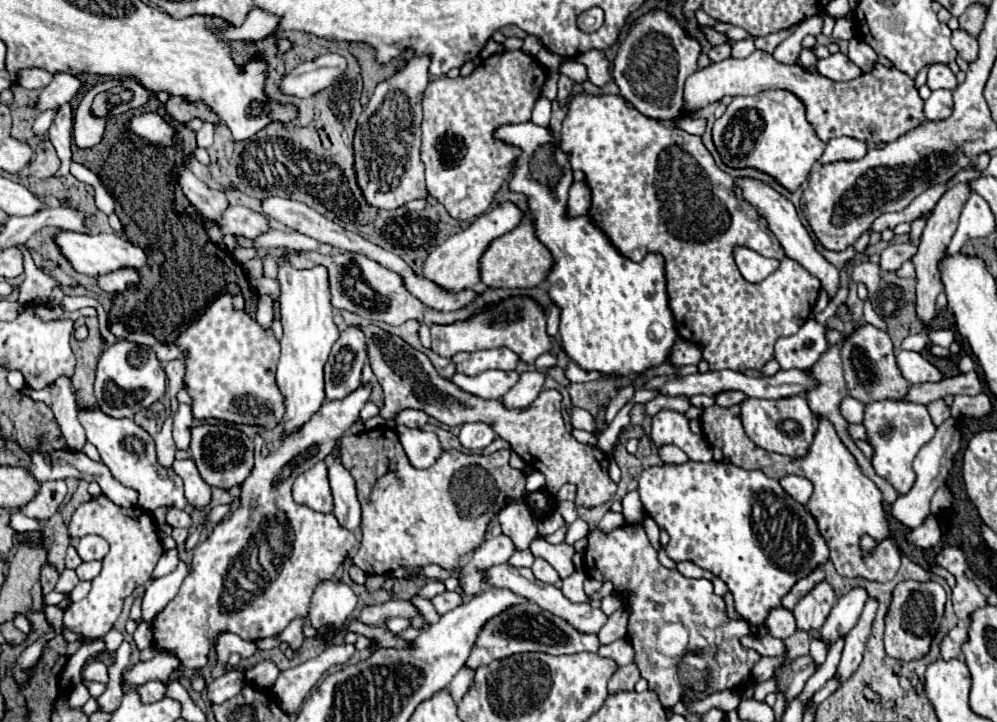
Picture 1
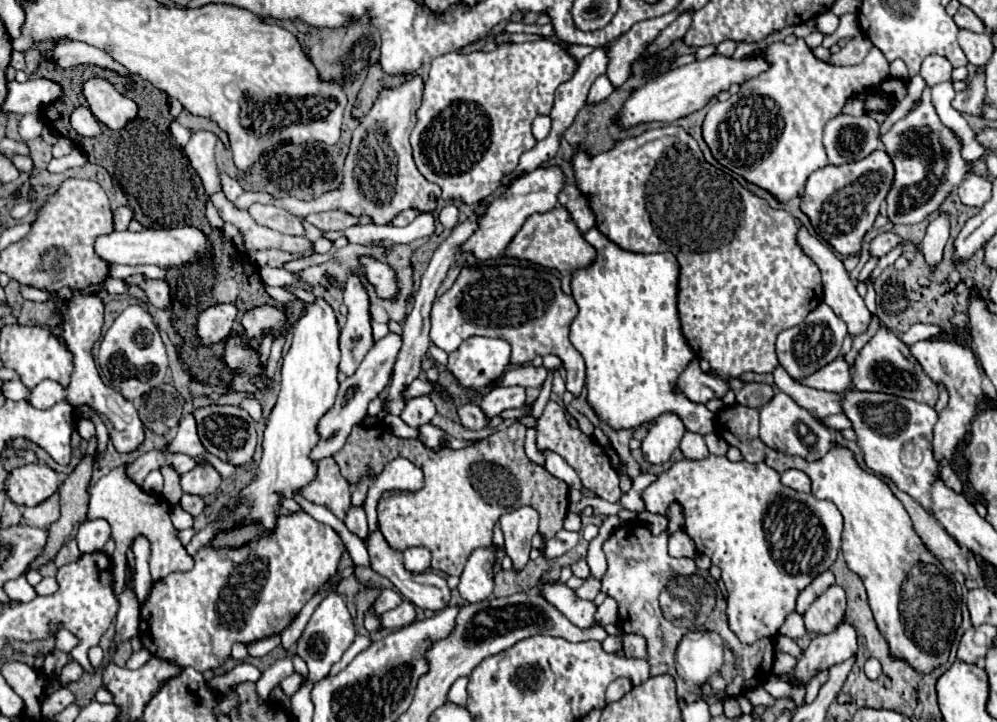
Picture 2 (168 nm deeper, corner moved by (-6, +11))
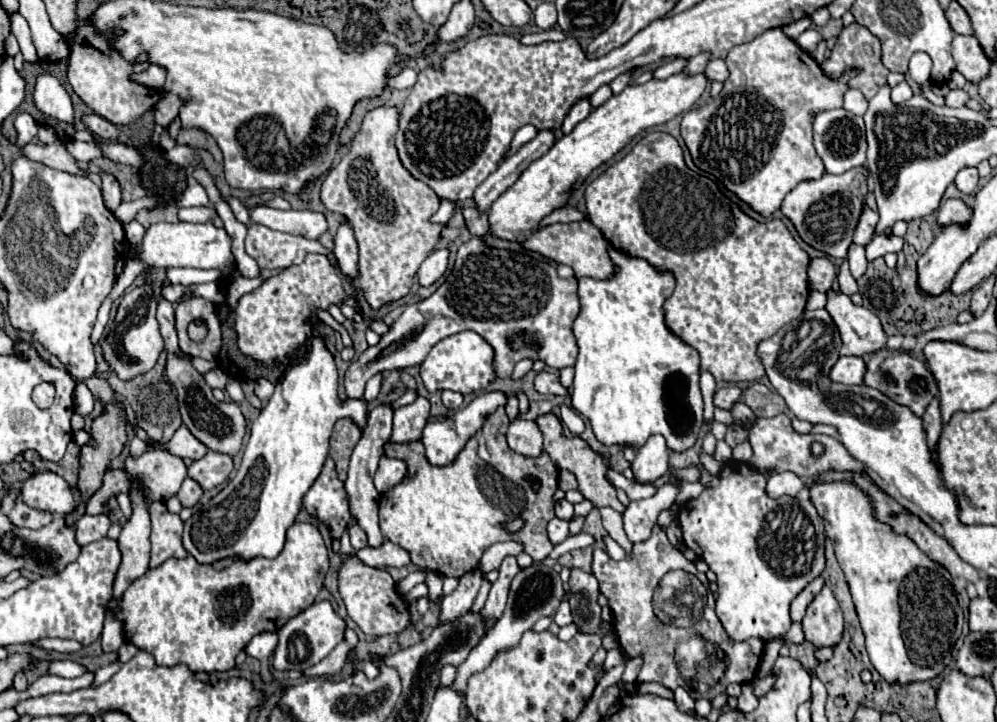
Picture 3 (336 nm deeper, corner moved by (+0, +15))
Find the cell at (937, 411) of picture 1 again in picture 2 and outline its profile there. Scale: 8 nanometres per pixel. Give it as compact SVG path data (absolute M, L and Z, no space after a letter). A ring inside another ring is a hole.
M880 326L878 332L870 338L870 342L858 352L852 370L852 384L856 390L870 390L870 392L884 392L896 394L904 398L912 398L924 402L934 408L938 402L938 386L932 382L920 368L920 364L910 356L908 346L886 326Z

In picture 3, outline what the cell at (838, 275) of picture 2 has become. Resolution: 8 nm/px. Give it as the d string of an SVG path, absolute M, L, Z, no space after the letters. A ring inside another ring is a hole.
M828 292L828 314L842 336L842 356L864 356L886 346L886 332L878 316L866 308L854 306L850 296Z

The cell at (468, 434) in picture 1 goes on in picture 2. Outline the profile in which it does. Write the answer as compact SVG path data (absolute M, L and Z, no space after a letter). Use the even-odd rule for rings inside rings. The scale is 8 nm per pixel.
M466 404L458 410L460 414L460 420L462 420L462 426L466 430L484 430L488 424L490 424L490 416L484 416L484 410L476 404Z

